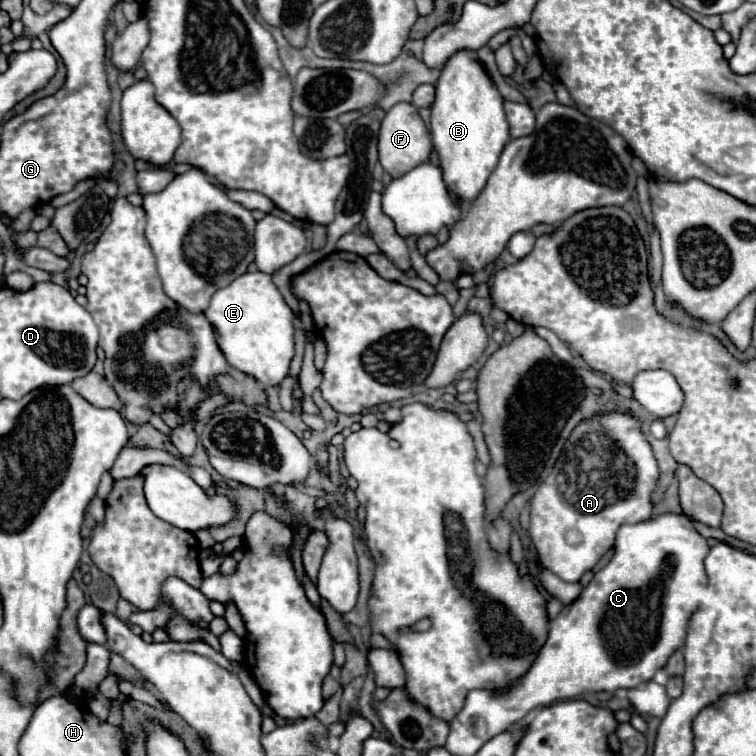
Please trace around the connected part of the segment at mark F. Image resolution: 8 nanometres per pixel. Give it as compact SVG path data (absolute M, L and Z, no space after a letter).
M400 102L396 106L392 106L386 112L386 118L382 122L380 128L380 142L378 142L378 152L380 152L380 164L382 168L392 176L392 178L400 178L406 172L410 172L412 168L424 164L430 160L430 152L432 152L432 140L430 140L430 132L426 130L418 110L408 104L408 102Z

